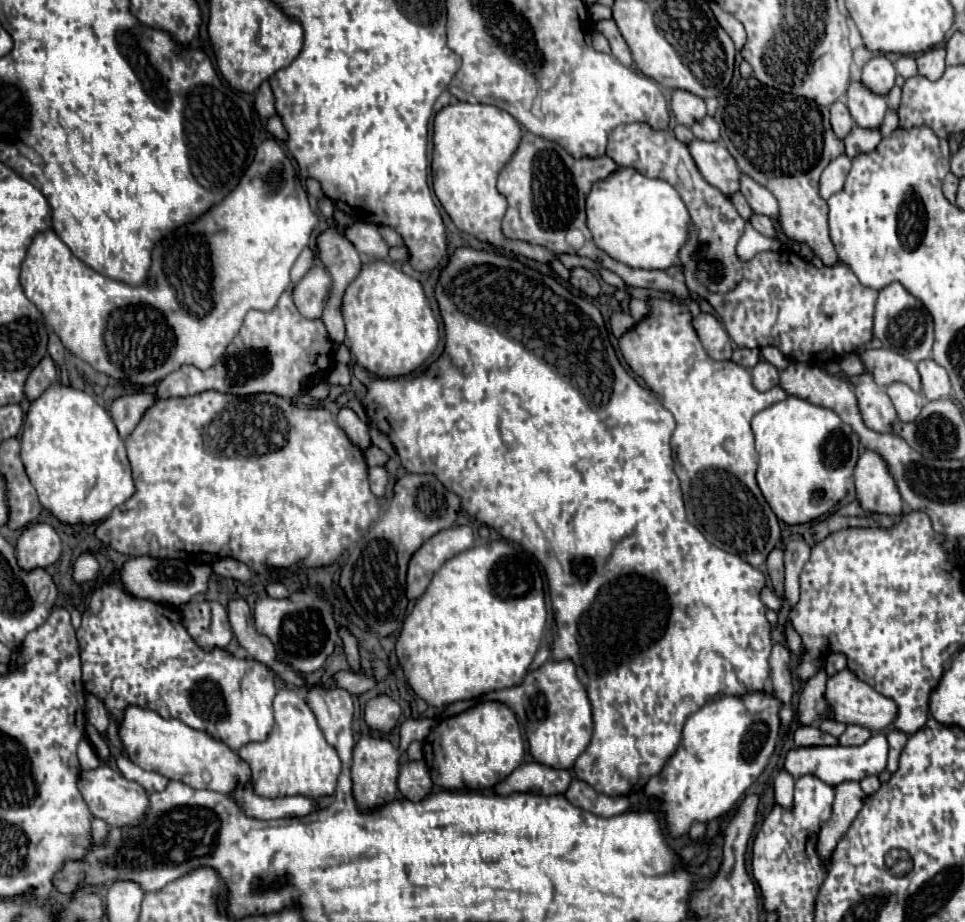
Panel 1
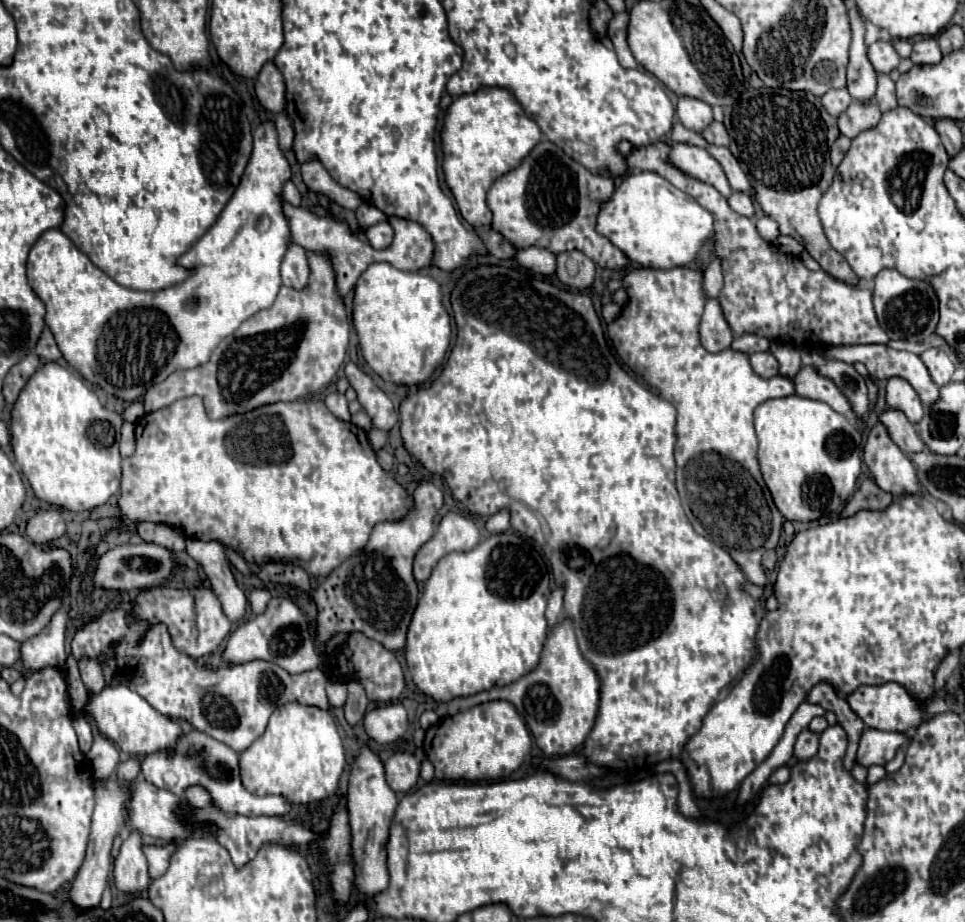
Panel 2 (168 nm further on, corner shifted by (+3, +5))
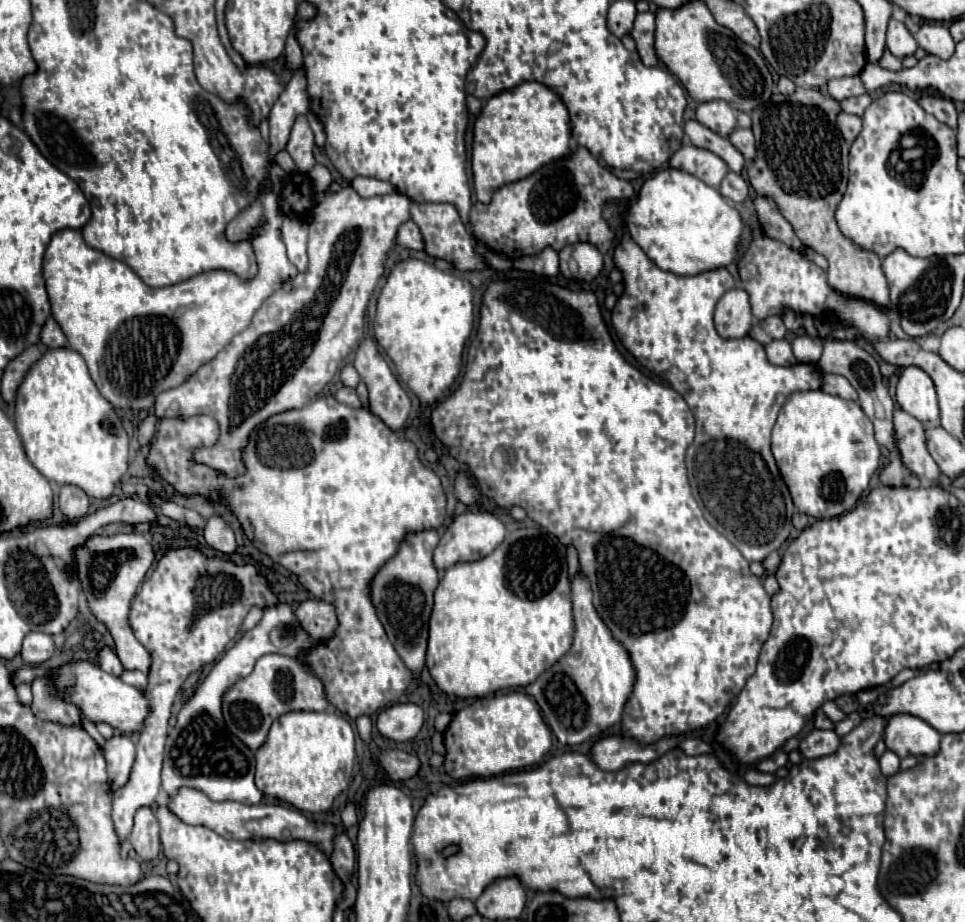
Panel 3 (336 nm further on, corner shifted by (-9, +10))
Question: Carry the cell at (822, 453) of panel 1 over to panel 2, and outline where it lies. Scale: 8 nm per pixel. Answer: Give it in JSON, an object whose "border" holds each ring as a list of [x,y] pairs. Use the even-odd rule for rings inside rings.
{"border":[[[799,395],[769,399],[755,409],[759,465],[777,509],[789,521],[833,519],[861,475],[861,433],[827,403]]]}

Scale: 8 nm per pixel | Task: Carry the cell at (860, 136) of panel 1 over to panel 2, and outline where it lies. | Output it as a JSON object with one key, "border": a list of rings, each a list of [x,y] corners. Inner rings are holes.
{"border":[[[857,99],[837,117],[839,131],[847,135],[849,139],[857,137],[863,129],[871,129],[879,123],[881,109],[875,101],[869,103],[857,103]]]}

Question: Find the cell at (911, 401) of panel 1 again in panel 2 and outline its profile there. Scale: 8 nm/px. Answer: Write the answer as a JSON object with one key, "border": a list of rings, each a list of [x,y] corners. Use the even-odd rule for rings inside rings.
{"border":[[[891,377],[887,381],[887,405],[903,411],[911,423],[919,423],[923,417],[923,405],[917,391],[901,377]]]}

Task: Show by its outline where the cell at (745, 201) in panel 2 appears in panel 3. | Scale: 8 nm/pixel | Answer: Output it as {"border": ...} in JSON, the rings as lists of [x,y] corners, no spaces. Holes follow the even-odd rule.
{"border":[[[729,172],[725,176],[725,180],[721,182],[721,190],[719,190],[727,200],[735,202],[735,204],[743,204],[747,198],[749,198],[749,182],[739,176],[739,174],[733,174]]]}

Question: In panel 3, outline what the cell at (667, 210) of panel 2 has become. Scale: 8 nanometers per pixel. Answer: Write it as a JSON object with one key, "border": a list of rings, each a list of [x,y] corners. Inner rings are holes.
{"border":[[[665,168],[647,178],[629,206],[625,218],[631,238],[661,268],[681,276],[693,276],[711,268],[727,266],[737,258],[737,244],[743,232],[739,212],[715,188],[695,176]]]}

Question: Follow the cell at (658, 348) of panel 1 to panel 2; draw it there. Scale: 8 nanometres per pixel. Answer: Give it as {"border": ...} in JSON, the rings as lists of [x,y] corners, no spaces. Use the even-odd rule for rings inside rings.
{"border":[[[675,267],[669,271],[655,269],[627,269],[621,279],[621,287],[627,291],[627,303],[619,317],[607,325],[609,339],[617,349],[621,361],[651,387],[655,387],[665,401],[677,409],[677,491],[687,519],[695,531],[719,547],[727,549],[733,561],[741,567],[745,577],[763,587],[767,583],[761,567],[761,555],[767,549],[775,549],[781,537],[785,517],[775,507],[771,493],[761,477],[757,463],[757,437],[753,427],[753,411],[767,399],[787,397],[795,393],[793,381],[783,375],[771,379],[759,377],[751,365],[749,355],[733,349],[709,353],[699,341],[699,319],[705,307],[703,273],[697,269]]]}

